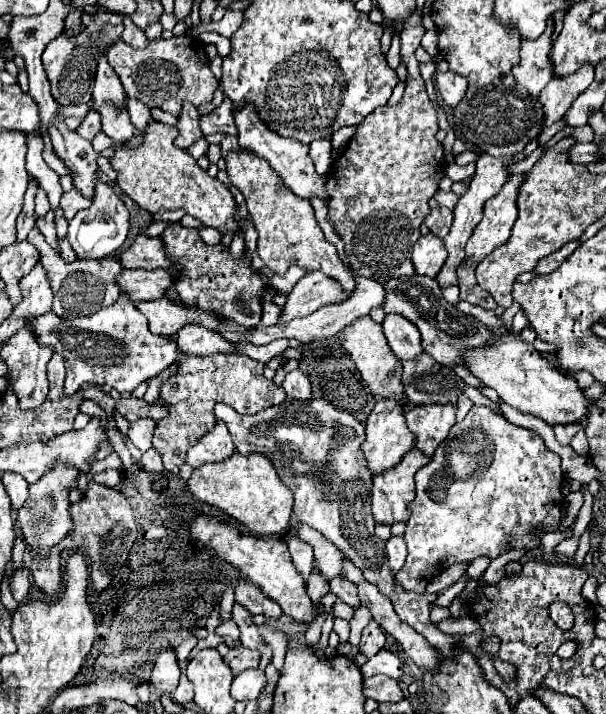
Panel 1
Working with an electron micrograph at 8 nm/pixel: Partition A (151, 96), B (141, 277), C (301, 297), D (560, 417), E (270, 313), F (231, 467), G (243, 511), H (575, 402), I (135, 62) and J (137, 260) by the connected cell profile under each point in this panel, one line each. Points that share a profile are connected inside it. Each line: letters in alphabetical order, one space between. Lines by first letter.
A I
B
C
D H
E
F G
J

